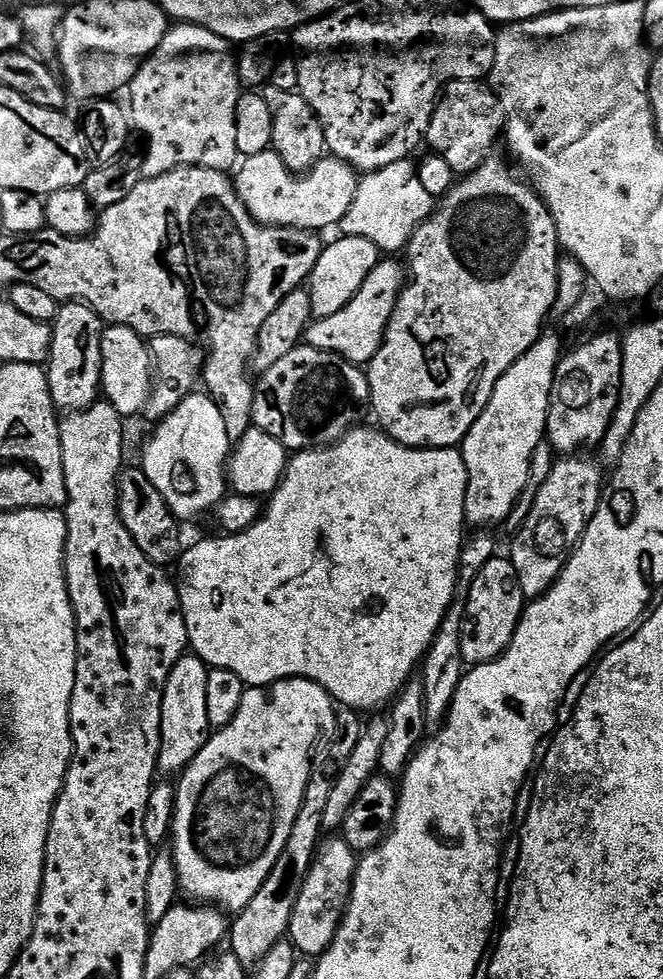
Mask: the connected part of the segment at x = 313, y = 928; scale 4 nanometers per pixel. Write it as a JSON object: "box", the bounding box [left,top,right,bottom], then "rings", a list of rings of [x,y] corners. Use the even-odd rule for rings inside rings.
{"box":[287,838,358,958],"rings":[[[343,838],[325,839],[305,874],[301,892],[294,904],[287,931],[287,939],[296,947],[297,953],[308,958],[318,958],[336,937],[340,919],[348,909],[352,883],[356,877],[358,854]]]}

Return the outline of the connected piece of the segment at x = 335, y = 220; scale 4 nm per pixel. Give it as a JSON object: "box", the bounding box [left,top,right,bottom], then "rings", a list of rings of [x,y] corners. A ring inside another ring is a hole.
{"box":[234,150,358,233],"rings":[[[269,150],[247,157],[243,164],[234,176],[236,192],[247,204],[249,214],[269,228],[301,228],[315,233],[320,228],[335,229],[354,202],[358,173],[341,160],[325,158],[308,172],[294,174],[277,152]]]}

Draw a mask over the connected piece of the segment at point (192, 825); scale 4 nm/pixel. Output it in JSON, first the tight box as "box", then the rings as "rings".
{"box":[170,678,338,914],"rings":[[[299,678],[277,680],[271,687],[249,687],[242,698],[242,706],[238,706],[238,714],[235,718],[225,728],[213,731],[209,735],[202,750],[198,750],[198,754],[188,763],[188,767],[179,773],[176,784],[176,817],[172,820],[170,851],[176,858],[176,872],[180,876],[180,891],[185,897],[197,896],[200,899],[197,901],[213,902],[232,914],[240,913],[250,903],[258,890],[262,888],[262,884],[266,882],[267,876],[271,874],[272,867],[278,862],[279,856],[284,852],[287,839],[290,838],[290,832],[294,827],[295,818],[298,817],[299,807],[302,806],[303,795],[306,794],[308,779],[314,769],[312,751],[315,750],[316,744],[322,744],[322,746],[330,744],[331,736],[335,732],[337,711],[338,708],[332,695],[315,680]]]}

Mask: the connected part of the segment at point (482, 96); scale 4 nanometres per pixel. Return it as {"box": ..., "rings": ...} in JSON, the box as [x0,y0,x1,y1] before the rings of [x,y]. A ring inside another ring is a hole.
{"box":[426,80,505,174],"rings":[[[452,80],[440,93],[426,144],[435,155],[446,158],[450,170],[467,174],[478,170],[493,155],[496,139],[505,131],[504,111],[487,83],[479,80]]]}

